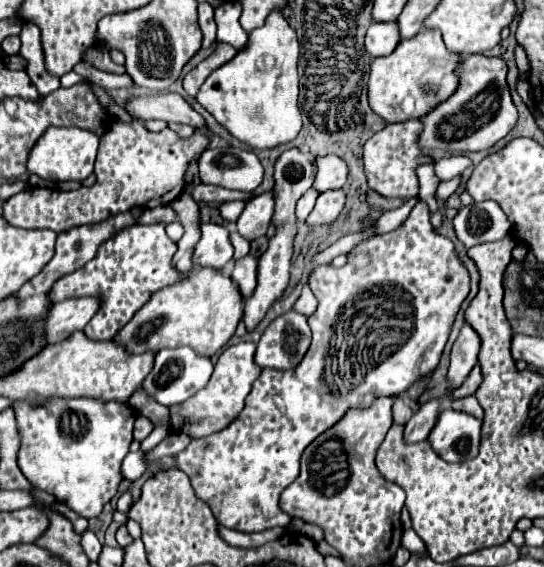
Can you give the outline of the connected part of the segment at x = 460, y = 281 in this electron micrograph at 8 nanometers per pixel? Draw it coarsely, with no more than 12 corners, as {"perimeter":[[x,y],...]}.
{"perimeter":[[420,200],[314,270],[312,346],[176,456],[216,520],[438,366],[470,274]]}

